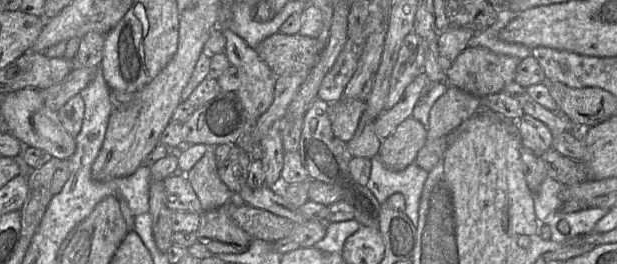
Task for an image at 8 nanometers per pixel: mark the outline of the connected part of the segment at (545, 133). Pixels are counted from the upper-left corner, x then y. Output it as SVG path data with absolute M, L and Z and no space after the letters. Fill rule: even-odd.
M523 115L516 120L516 127L522 145L532 150L535 155L540 157L552 147L552 132L543 122Z

